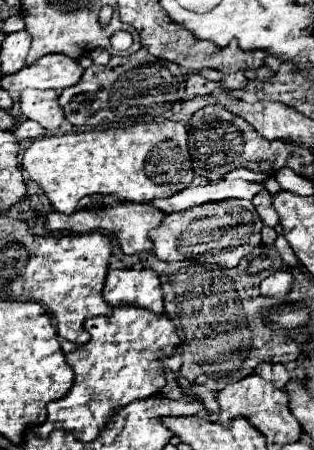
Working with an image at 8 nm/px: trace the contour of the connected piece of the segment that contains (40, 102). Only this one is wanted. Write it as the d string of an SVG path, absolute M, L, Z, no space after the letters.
M25 89L19 95L19 107L27 119L37 121L47 131L57 131L65 119L55 91Z

